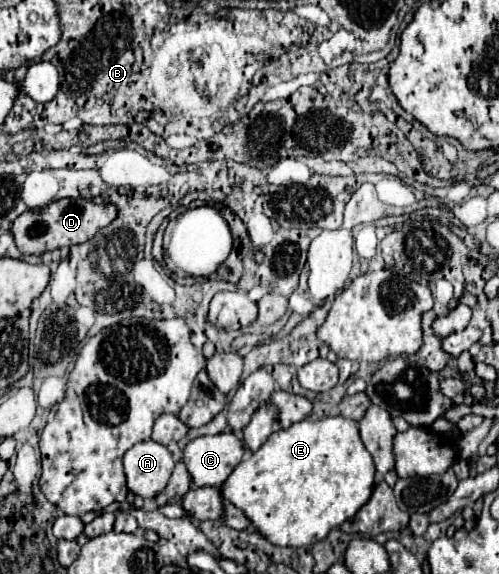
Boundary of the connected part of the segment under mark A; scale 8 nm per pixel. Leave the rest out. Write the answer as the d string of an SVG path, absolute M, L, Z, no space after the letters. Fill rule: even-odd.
M156 441L136 443L124 455L128 489L144 499L154 499L158 493L162 493L162 489L166 489L172 467L174 459L170 451Z

